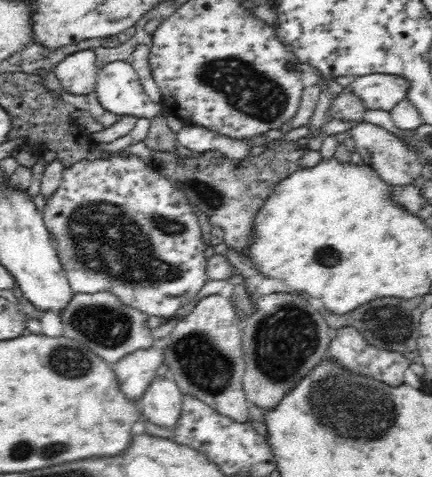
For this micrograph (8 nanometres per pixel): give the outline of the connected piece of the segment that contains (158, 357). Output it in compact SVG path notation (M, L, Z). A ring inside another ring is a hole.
M164 345L135 350L114 364L122 389L134 399L142 398L162 365L165 365Z

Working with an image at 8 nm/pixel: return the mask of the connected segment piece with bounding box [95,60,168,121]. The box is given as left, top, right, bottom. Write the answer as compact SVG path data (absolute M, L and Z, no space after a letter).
M115 60L102 65L99 69L95 92L98 94L100 103L116 114L134 115L140 118L147 118L151 121L154 118L165 118L168 110L162 102L152 102L145 96L145 90L140 80L138 71L130 60Z

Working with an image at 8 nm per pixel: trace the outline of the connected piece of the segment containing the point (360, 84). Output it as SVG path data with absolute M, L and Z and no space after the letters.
M371 74L356 77L350 84L372 109L390 111L402 101L407 101L412 90L412 79L406 75Z

